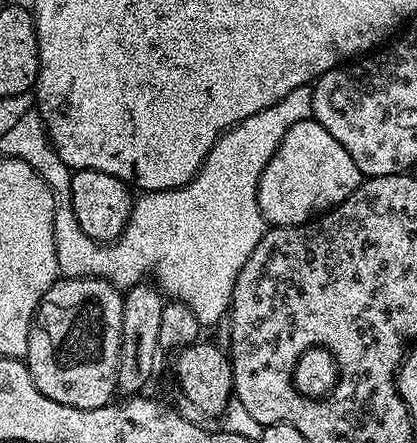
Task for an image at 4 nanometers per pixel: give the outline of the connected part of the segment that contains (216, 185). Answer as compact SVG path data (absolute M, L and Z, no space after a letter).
M307 85L294 88L294 92L278 100L278 104L270 104L270 108L254 112L254 116L225 130L214 148L210 148L206 160L200 165L200 171L185 186L173 190L150 190L141 193L133 201L126 228L114 242L105 244L86 236L71 205L61 205L54 214L54 244L59 252L60 274L66 278L104 278L124 292L151 279L151 274L156 274L154 282L160 287L160 293L183 306L189 306L201 327L208 328L220 321L223 323L232 304L238 272L242 272L242 264L250 260L250 252L258 248L258 240L262 240L266 229L264 217L258 208L258 180L266 164L270 164L270 156L274 156L278 144L282 144L282 136L286 136L294 124L307 122L311 118L312 86Z

